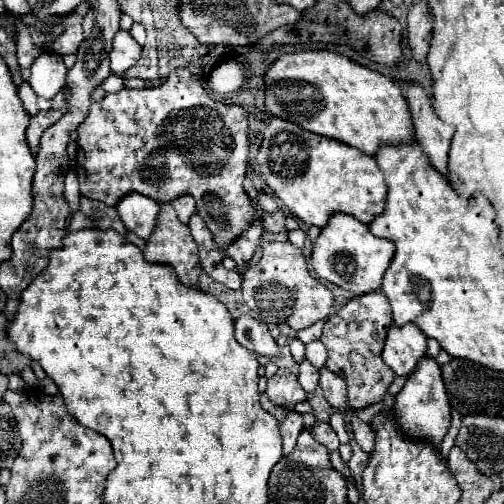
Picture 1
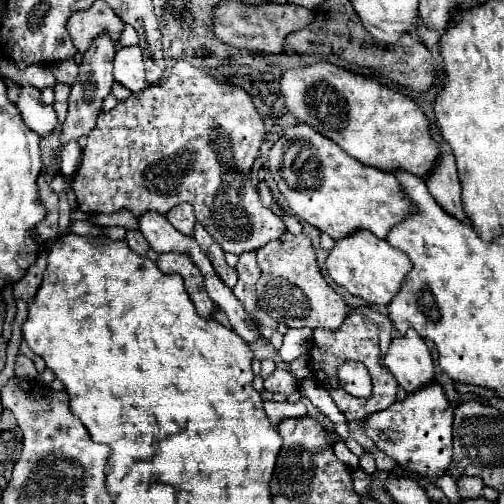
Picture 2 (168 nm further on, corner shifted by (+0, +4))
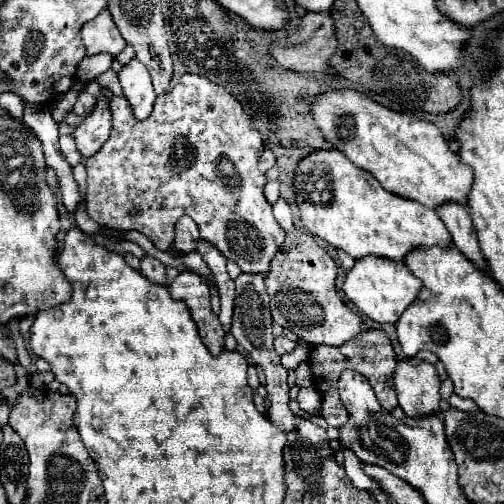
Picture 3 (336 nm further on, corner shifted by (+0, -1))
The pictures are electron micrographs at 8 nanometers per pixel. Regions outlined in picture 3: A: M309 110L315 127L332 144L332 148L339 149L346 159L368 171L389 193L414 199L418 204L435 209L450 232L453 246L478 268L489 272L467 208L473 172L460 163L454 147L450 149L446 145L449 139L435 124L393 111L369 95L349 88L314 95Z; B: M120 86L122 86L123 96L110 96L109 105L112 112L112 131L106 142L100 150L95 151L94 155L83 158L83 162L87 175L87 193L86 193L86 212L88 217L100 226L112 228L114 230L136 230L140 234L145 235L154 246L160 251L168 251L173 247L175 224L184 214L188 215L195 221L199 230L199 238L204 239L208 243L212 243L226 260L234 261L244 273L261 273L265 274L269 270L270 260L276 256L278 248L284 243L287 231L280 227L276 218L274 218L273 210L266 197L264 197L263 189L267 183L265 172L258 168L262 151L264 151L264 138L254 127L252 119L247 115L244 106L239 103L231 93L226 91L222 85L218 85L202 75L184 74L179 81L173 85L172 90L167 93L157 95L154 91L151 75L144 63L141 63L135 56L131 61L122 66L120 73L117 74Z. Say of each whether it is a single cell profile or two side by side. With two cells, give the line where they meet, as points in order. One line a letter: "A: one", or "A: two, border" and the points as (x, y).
A: two, border (466, 204), (447, 200), (434, 208)
B: two, border (157, 95), (149, 115), (142, 119), (132, 112), (128, 101), (122, 96)

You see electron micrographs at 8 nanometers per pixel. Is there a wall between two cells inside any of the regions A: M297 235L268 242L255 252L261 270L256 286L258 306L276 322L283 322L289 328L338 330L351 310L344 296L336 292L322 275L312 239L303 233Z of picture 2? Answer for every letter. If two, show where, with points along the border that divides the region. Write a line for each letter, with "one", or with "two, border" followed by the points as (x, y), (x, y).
A: one

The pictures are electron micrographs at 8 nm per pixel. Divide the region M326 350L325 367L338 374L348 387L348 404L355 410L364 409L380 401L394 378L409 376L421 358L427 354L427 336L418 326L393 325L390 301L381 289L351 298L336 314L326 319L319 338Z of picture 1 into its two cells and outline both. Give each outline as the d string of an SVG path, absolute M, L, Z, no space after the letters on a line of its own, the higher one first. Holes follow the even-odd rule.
M381 289L354 295L349 302L337 309L336 314L326 319L322 336L319 338L328 350L325 367L346 382L348 404L355 410L380 401L397 377L381 358L384 341L392 325L390 301L387 301Z
M390 326L388 329L381 358L397 377L409 376L421 358L427 354L427 336L418 326Z

